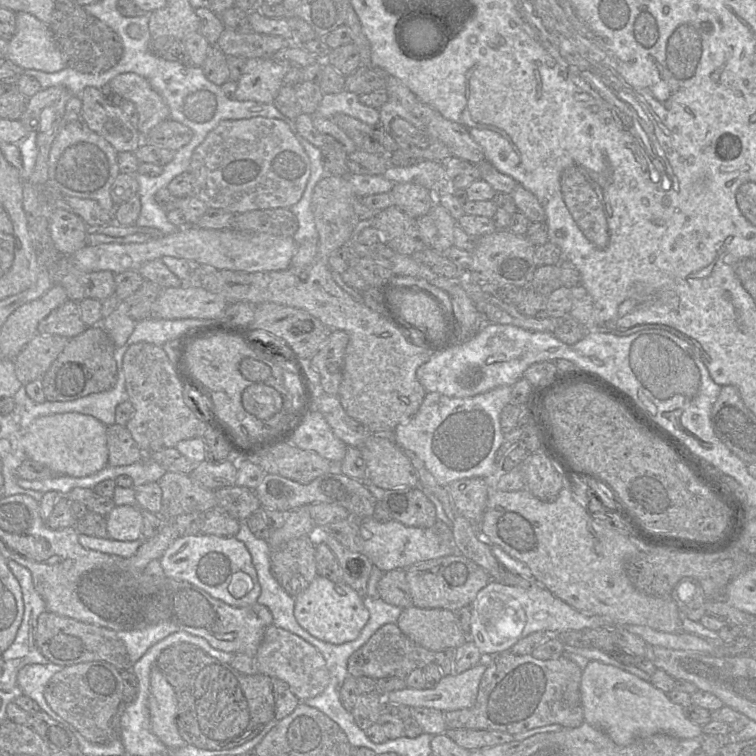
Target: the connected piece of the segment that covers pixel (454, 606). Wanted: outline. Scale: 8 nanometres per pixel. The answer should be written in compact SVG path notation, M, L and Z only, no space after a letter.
M449 555L421 562L405 571L412 605L421 609L442 608L456 612L462 607L472 605L478 592L491 581L482 567L463 555Z

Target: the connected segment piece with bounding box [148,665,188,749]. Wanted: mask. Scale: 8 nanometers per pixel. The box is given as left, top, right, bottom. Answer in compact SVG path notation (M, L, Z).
M155 665L150 673L150 685L148 696L148 708L150 714L151 731L168 748L182 748L188 745L180 736L176 724L177 698L173 687Z

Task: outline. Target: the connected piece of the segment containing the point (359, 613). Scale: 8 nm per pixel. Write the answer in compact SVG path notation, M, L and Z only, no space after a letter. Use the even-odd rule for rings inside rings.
M317 575L309 587L295 597L294 616L298 624L316 639L340 645L358 638L370 613L363 598L349 585Z

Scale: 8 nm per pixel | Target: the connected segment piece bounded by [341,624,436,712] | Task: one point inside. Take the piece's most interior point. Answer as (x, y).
(388, 653)

